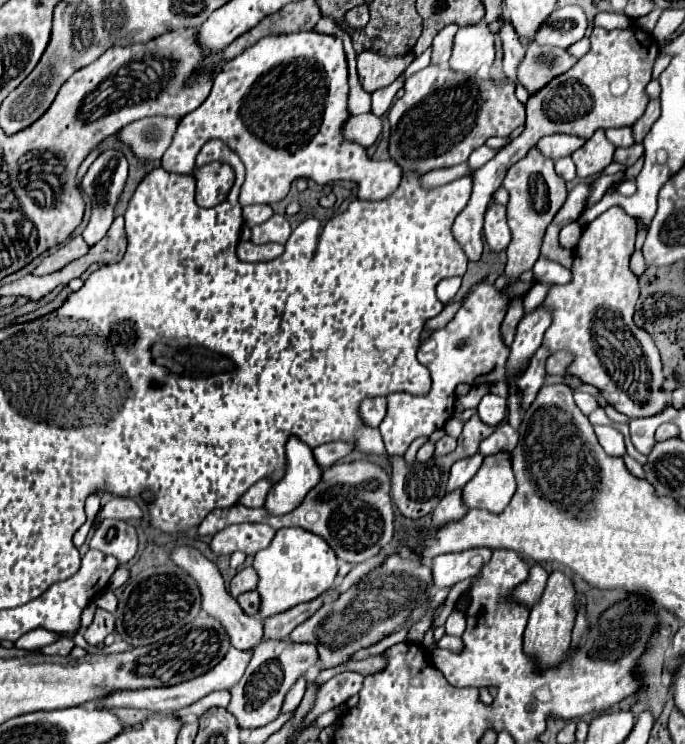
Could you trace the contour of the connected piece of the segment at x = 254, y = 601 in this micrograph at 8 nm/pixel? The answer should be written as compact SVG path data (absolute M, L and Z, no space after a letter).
M247 591L247 593L241 593L237 597L241 609L245 611L245 615L255 615L255 611L259 611L259 593L257 591Z

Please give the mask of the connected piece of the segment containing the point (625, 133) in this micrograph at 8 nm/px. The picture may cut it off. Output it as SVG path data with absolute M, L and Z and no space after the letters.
M619 127L619 129L607 129L607 139L615 145L615 147L631 147L633 141L633 129L631 127Z

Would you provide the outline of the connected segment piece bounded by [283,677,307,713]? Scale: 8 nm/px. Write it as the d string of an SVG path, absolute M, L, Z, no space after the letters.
M301 677L301 679L289 689L289 693L287 693L287 697L285 697L285 703L283 703L283 713L289 713L289 711L293 711L293 709L299 707L299 703L301 703L301 699L303 699L303 695L305 695L305 689L307 689L307 679Z

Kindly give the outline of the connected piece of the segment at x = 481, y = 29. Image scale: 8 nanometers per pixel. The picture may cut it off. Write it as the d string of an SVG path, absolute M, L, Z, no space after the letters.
M485 21L459 27L455 35L453 55L449 65L457 71L477 71L481 65L493 65L495 61L495 35Z

